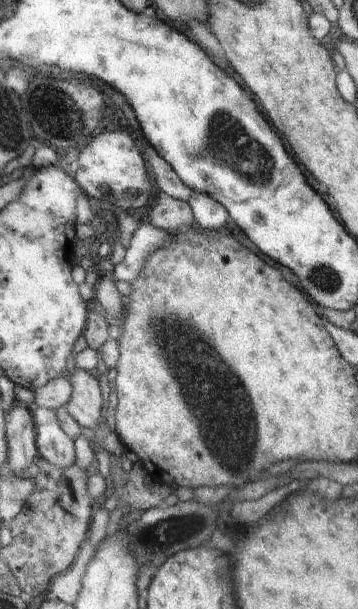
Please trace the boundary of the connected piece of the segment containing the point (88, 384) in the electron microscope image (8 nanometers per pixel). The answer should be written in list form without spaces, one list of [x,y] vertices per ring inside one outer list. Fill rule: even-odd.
[[[75,366],[71,369],[71,396],[65,404],[65,410],[81,428],[95,430],[101,420],[101,390],[97,380],[87,372]]]

